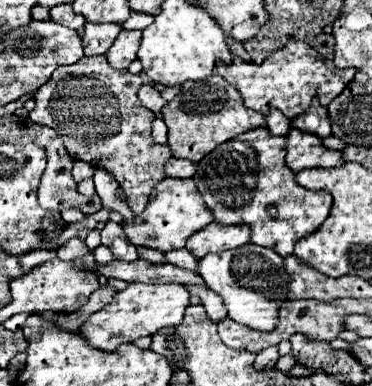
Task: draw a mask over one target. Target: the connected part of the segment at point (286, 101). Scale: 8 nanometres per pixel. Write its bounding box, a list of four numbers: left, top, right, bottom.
[216,41,356,119]

